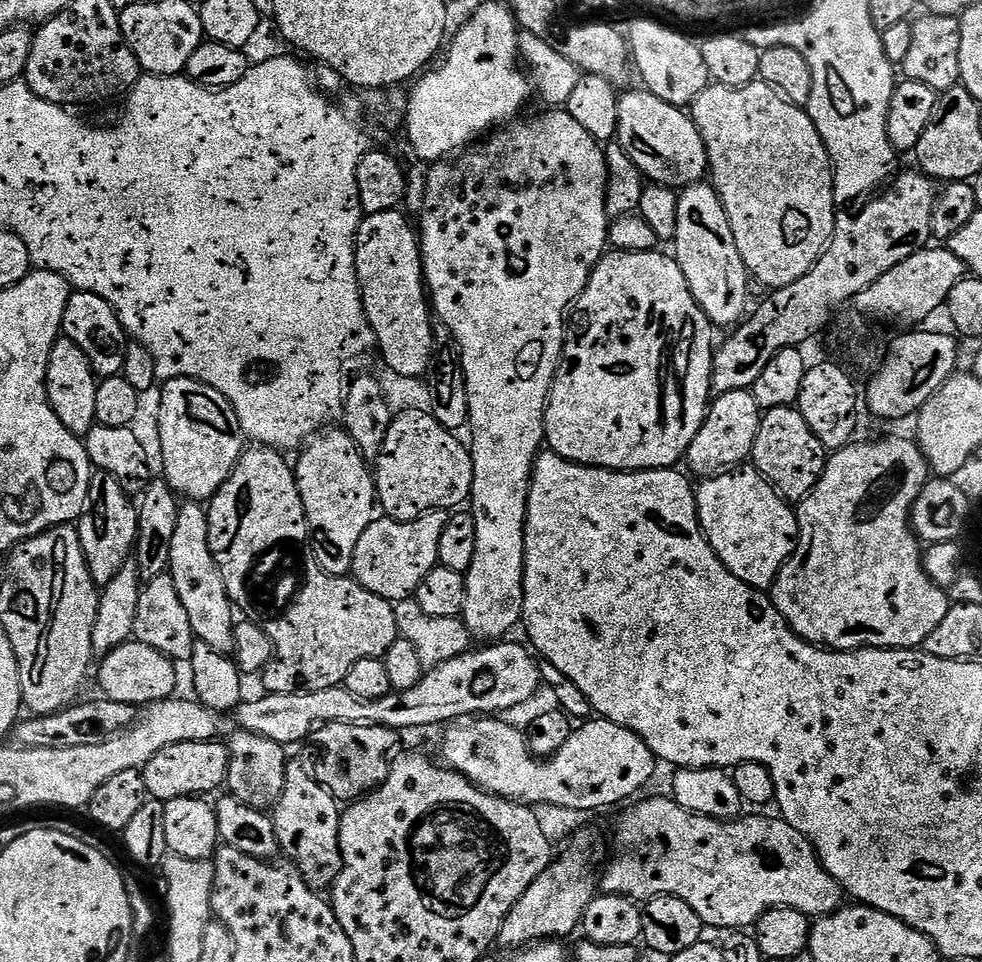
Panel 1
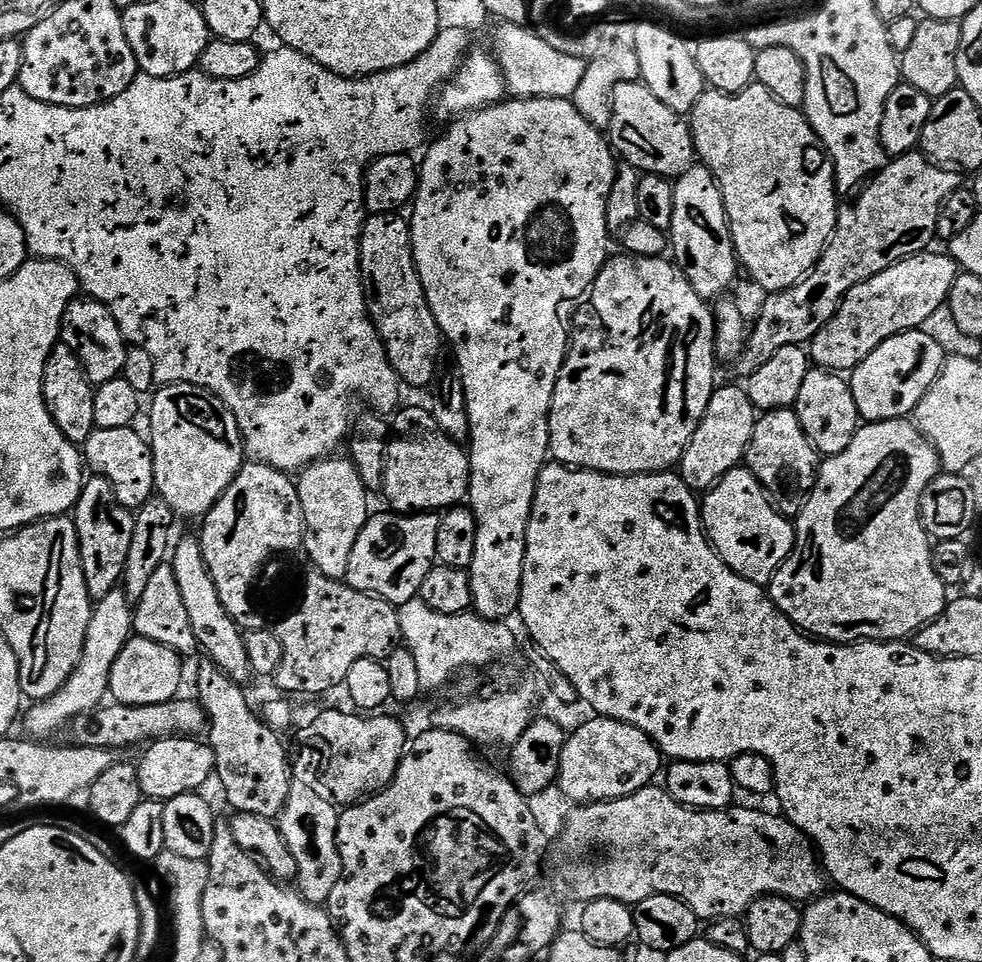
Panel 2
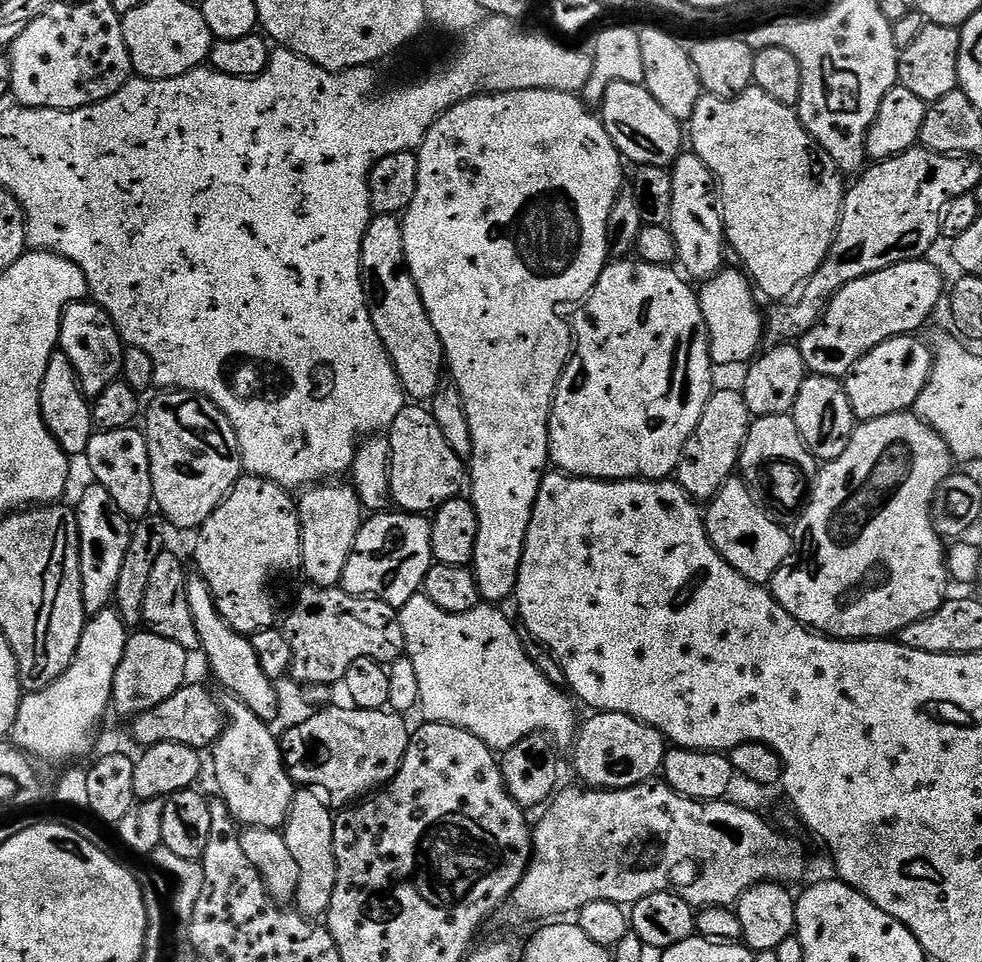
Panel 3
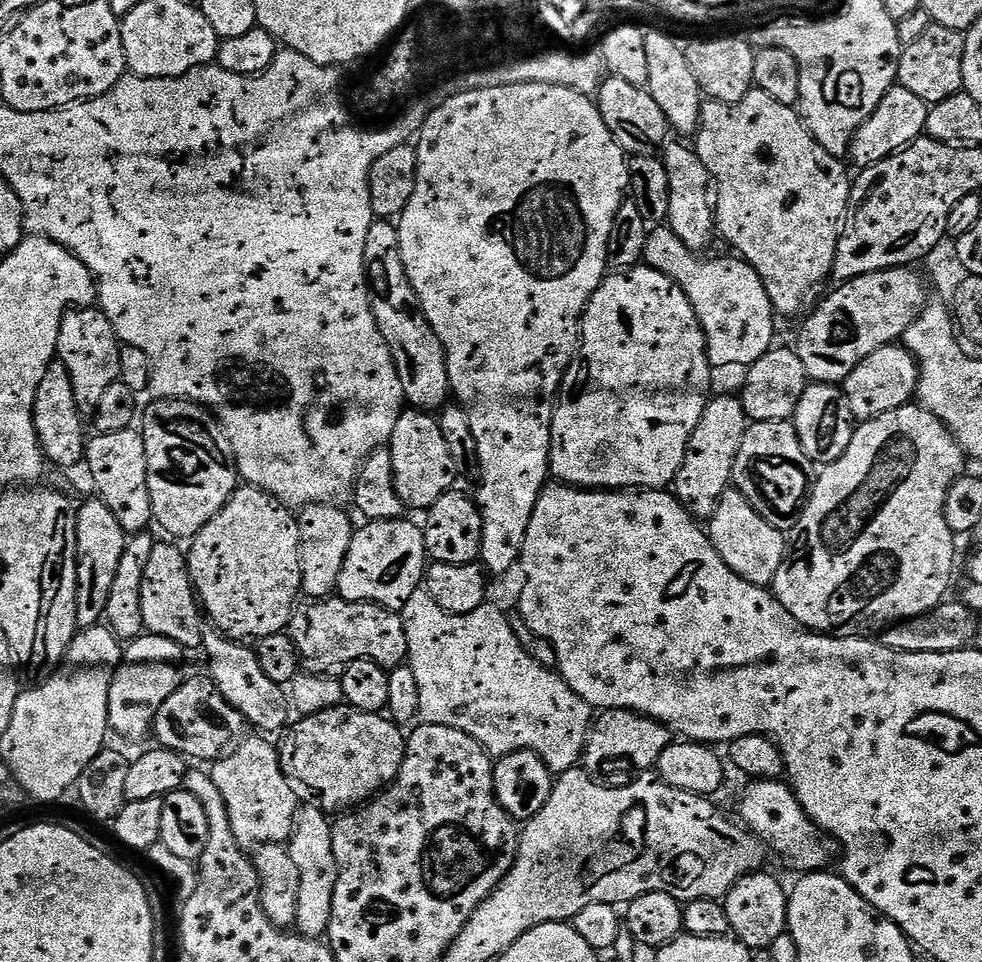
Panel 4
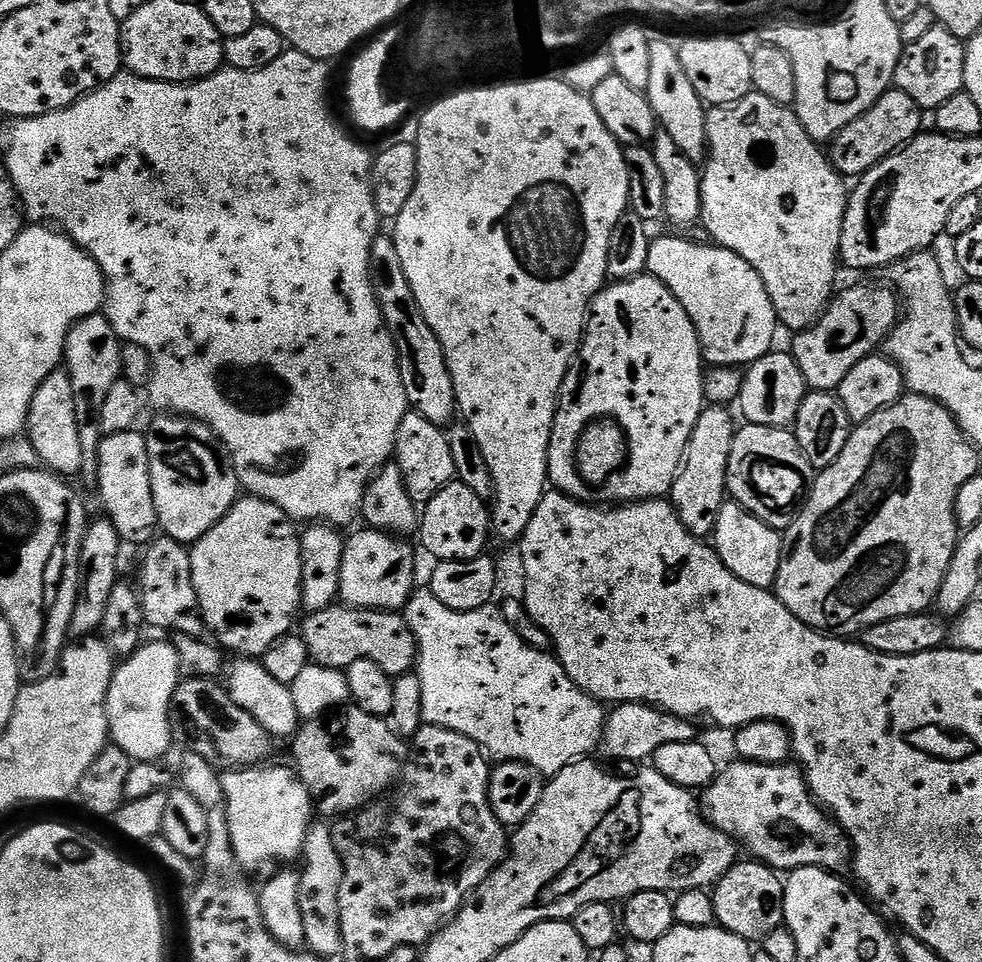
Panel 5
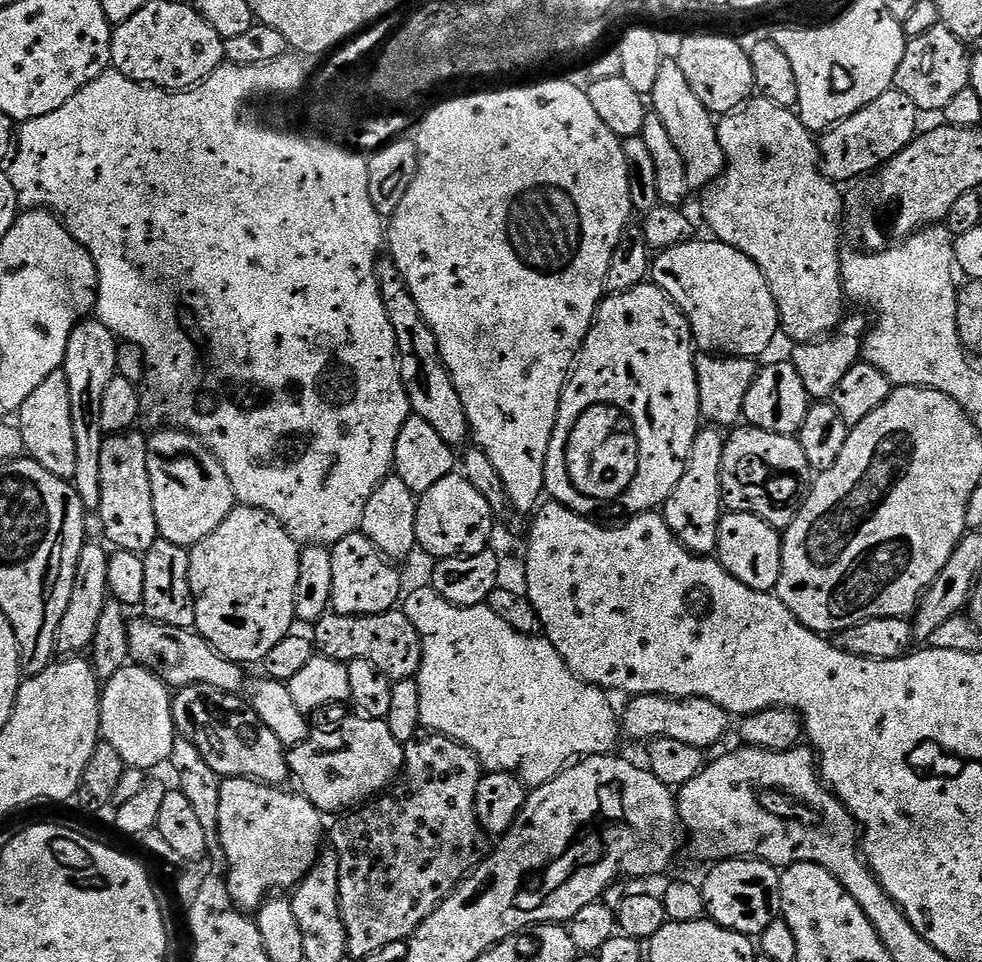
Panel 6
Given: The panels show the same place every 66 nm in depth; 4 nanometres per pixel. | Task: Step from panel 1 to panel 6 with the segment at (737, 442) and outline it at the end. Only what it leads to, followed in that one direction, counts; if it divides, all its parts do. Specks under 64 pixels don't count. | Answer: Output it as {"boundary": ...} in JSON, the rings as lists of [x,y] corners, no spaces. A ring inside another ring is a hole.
{"boundary":[[[704,426],[696,433],[694,446],[688,455],[686,470],[674,486],[674,494],[666,498],[662,515],[666,526],[679,538],[685,548],[698,556],[706,556],[717,551],[720,543],[720,518],[725,511],[724,491],[720,481],[725,433],[716,426]]]}

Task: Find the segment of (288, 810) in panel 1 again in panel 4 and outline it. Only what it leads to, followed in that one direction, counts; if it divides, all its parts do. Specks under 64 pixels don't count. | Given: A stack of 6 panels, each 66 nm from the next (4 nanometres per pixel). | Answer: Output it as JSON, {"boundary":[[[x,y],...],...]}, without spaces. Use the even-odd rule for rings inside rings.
{"boundary":[[[315,803],[308,804],[296,813],[296,825],[292,827],[292,839],[286,847],[290,858],[298,866],[298,918],[295,931],[305,940],[327,937],[330,918],[334,914],[334,890],[338,886],[338,866],[334,858],[332,841],[333,821],[329,813]]]}

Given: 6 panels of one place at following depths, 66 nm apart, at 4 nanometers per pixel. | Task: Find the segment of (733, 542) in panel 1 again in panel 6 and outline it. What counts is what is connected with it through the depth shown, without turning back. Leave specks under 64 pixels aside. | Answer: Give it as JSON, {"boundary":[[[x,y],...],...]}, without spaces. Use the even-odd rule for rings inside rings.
{"boundary":[[[725,511],[721,515],[718,559],[731,576],[750,590],[772,592],[775,589],[782,570],[781,547],[781,533],[762,518],[749,512]]]}

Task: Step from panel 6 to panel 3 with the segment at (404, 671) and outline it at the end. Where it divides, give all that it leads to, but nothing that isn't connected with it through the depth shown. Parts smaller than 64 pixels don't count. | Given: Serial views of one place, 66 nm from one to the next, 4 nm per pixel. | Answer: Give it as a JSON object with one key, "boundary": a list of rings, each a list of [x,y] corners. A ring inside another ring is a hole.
{"boundary":[[[308,586],[288,621],[282,624],[282,631],[288,639],[290,676],[300,686],[339,685],[350,662],[358,662],[358,658],[370,658],[387,666],[405,655],[399,611],[375,598],[351,596],[340,586]]]}

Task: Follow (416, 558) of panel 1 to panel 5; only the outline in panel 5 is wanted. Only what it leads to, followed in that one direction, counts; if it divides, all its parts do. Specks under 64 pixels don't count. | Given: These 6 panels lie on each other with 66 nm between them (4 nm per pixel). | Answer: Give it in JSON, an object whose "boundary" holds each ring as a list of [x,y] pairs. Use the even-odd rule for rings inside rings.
{"boundary":[[[361,527],[361,532],[344,541],[340,570],[339,599],[350,608],[374,608],[381,612],[403,609],[414,591],[416,552],[403,539],[374,528]]]}

